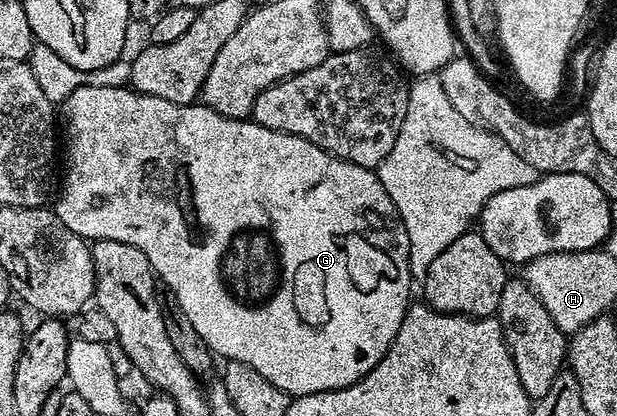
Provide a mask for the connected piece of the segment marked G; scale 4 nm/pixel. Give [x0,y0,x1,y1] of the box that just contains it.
[52,86,412,397]

